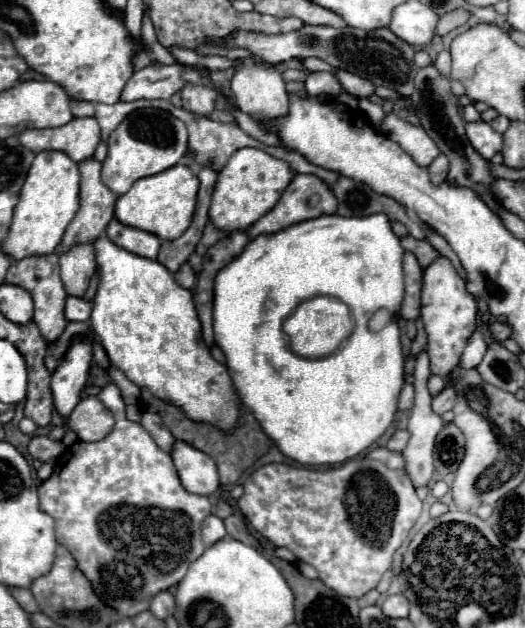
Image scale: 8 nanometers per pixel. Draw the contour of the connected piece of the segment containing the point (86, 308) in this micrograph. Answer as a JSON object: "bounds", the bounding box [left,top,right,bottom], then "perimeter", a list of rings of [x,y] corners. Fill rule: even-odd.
{"bounds":[66,297,92,321],"perimeter":[[[68,297],[66,301],[66,319],[68,321],[88,321],[92,313],[92,301],[82,297]]]}

